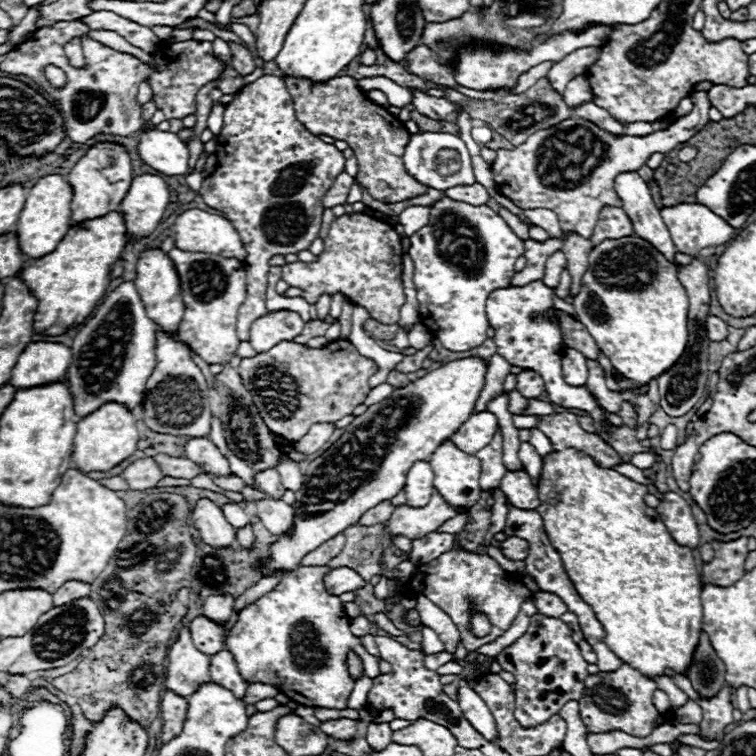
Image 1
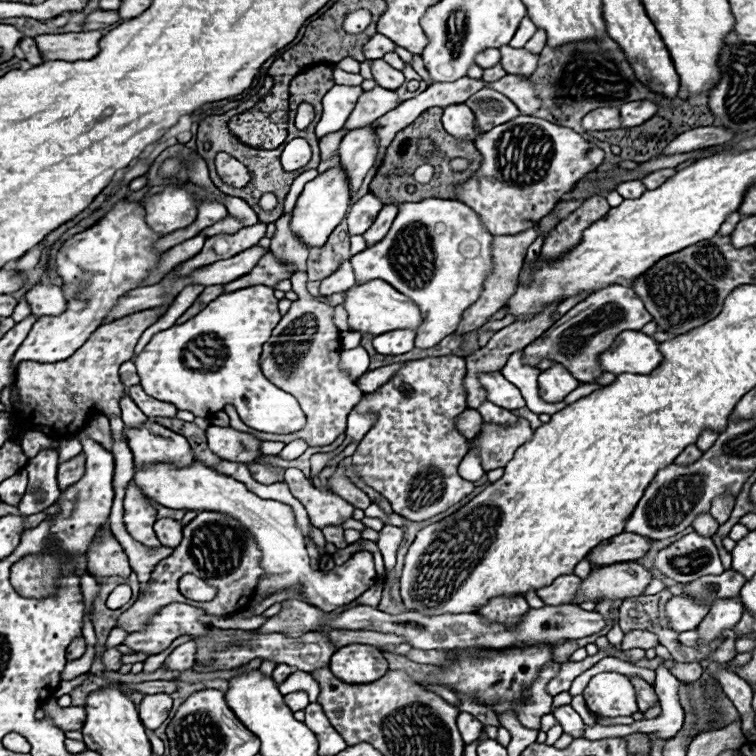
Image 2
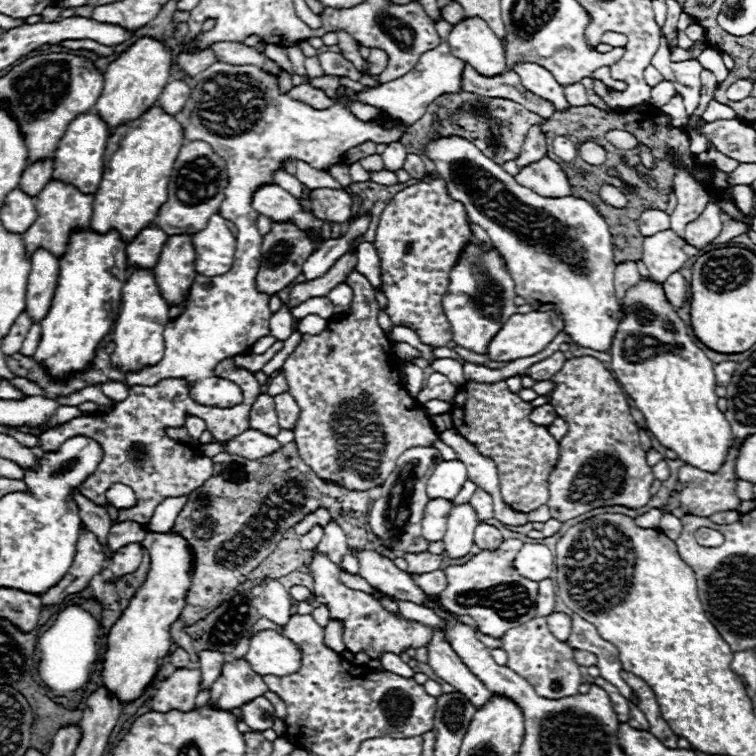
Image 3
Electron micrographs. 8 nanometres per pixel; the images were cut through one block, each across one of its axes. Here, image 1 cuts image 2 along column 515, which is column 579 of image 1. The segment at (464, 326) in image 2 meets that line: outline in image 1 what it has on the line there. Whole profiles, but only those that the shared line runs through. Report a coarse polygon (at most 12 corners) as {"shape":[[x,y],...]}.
{"shape":[[570,234],[562,252],[572,276],[570,296],[580,292],[592,242]]}

